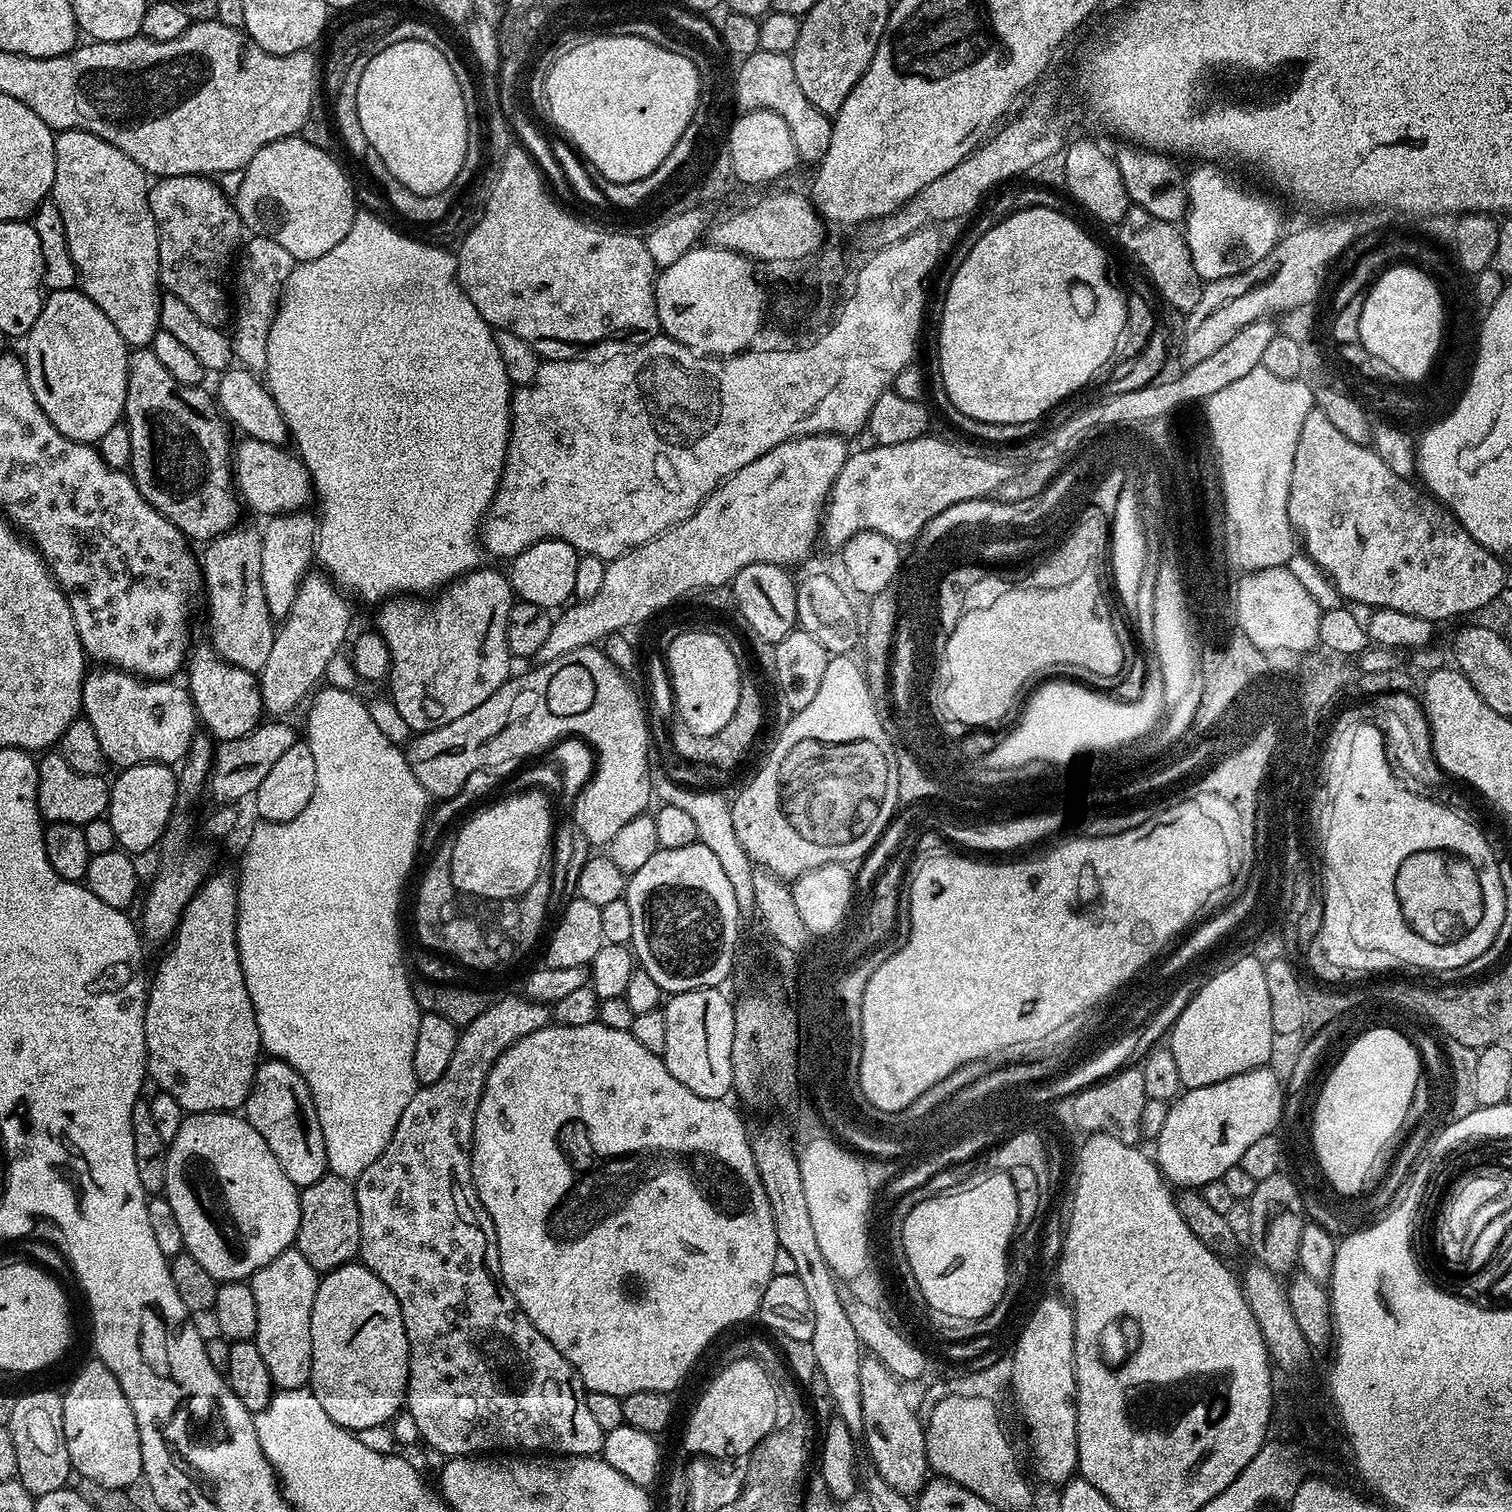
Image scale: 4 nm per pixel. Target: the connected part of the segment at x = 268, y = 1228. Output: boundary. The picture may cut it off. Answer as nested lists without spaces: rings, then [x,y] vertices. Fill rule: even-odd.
[[[193,1112],[185,1115],[182,1130],[178,1130],[176,1137],[168,1144],[163,1195],[168,1197],[170,1207],[174,1209],[174,1214],[178,1217],[178,1226],[182,1230],[186,1251],[194,1258],[198,1258],[198,1262],[202,1262],[202,1266],[206,1266],[206,1270],[210,1270],[210,1274],[217,1282],[247,1281],[258,1269],[266,1266],[266,1262],[278,1258],[278,1254],[293,1247],[300,1229],[300,1193],[296,1184],[290,1182],[290,1178],[286,1178],[286,1170],[282,1170],[282,1166],[278,1166],[278,1158],[274,1158],[274,1150],[270,1150],[270,1146],[266,1146],[266,1138],[262,1138],[262,1134],[258,1134],[258,1130],[254,1130],[252,1123],[240,1114]]]

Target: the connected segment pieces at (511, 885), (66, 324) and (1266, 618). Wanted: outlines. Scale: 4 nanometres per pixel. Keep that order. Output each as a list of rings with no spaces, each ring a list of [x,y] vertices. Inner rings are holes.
[[[537,790],[517,791],[513,795],[489,808],[481,807],[477,816],[459,825],[463,836],[453,839],[453,851],[456,853],[456,884],[460,887],[496,894],[520,891],[520,888],[537,883],[544,840],[552,840],[554,836],[550,800]]]
[[[76,288],[49,291],[23,344],[22,359],[30,390],[46,418],[63,436],[95,445],[110,426],[121,423],[130,348],[122,334],[114,330],[114,322],[94,306],[85,292]]]
[[[1285,566],[1283,568],[1267,568],[1261,572],[1247,573],[1235,585],[1234,597],[1240,618],[1243,621],[1241,629],[1248,629],[1249,636],[1252,636],[1253,640],[1256,640],[1258,644],[1270,648],[1283,648],[1286,654],[1296,650],[1307,653],[1311,649],[1311,644],[1315,645],[1320,639],[1318,626],[1320,625],[1322,605],[1312,597],[1311,590],[1291,572],[1292,570],[1291,567]]]

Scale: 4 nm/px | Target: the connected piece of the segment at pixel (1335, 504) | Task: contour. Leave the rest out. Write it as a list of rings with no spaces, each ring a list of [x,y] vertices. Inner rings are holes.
[[[1310,410],[1306,414],[1306,422],[1302,422],[1302,434],[1298,434],[1298,446],[1294,450],[1294,470],[1288,495],[1288,517],[1302,541],[1303,547],[1304,544],[1308,547],[1313,562],[1332,579],[1333,586],[1346,599],[1353,600],[1353,602],[1348,601],[1353,605],[1369,604],[1369,609],[1372,610],[1378,608],[1402,610],[1402,614],[1414,614],[1418,618],[1439,622],[1439,620],[1448,620],[1451,616],[1460,616],[1463,612],[1476,612],[1479,608],[1486,607],[1491,600],[1495,601],[1501,590],[1506,587],[1503,568],[1505,565],[1502,563],[1501,557],[1477,542],[1439,500],[1423,491],[1415,492],[1408,484],[1411,483],[1407,479],[1394,474],[1394,470],[1390,470],[1390,466],[1386,466],[1386,462],[1382,462],[1382,458],[1375,450],[1358,442],[1350,442],[1350,438],[1346,438],[1346,434],[1341,434],[1330,423],[1330,418],[1326,418],[1326,414],[1322,414],[1319,410]]]

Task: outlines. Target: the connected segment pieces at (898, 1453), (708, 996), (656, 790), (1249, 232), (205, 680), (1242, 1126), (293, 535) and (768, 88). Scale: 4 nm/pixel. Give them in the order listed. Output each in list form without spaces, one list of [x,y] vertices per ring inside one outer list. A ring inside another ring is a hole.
[[[865,1355],[860,1361],[858,1370],[858,1382],[862,1386],[862,1418],[864,1419],[864,1434],[862,1443],[868,1447],[872,1455],[875,1475],[881,1476],[894,1490],[901,1492],[904,1496],[912,1498],[923,1489],[930,1476],[928,1466],[928,1455],[924,1449],[925,1425],[916,1417],[908,1396],[904,1393],[905,1385],[896,1379],[896,1375],[884,1365],[876,1356]]]
[[[699,988],[686,990],[667,997],[662,1011],[666,1018],[666,1050],[662,1057],[666,1070],[702,1098],[722,1100],[733,1091],[732,1047],[734,1046],[734,1004],[723,996],[720,988]]]
[[[653,775],[652,795],[660,804],[678,806],[698,826],[697,841],[706,846],[718,858],[730,886],[734,886],[734,898],[738,902],[741,913],[748,914],[755,909],[754,878],[752,877],[754,865],[752,859],[742,850],[742,842],[738,842],[738,834],[734,834],[734,814],[732,813],[732,800],[724,797],[720,792],[691,792],[680,784],[675,784],[668,776]]]
[[[1204,162],[1201,168],[1186,176],[1188,228],[1183,229],[1183,234],[1188,241],[1194,270],[1198,270],[1205,282],[1221,280],[1251,268],[1266,258],[1282,237],[1279,210],[1266,197],[1239,188],[1212,164],[1215,163]]]
[[[204,646],[196,654],[194,652],[192,659],[186,670],[186,673],[188,672],[186,687],[192,696],[192,704],[196,707],[199,721],[212,730],[211,735],[217,741],[223,742],[242,738],[254,731],[256,725],[261,723],[264,712],[257,677],[244,668],[236,668],[232,664],[214,658],[214,653],[208,646]]]
[[[1265,1066],[1263,1068],[1251,1068],[1249,1072],[1238,1074],[1234,1078],[1226,1078],[1222,1082],[1214,1082],[1210,1086],[1202,1086],[1201,1088],[1189,1088],[1181,1091],[1180,1095],[1175,1100],[1168,1104],[1168,1113],[1166,1114],[1166,1122],[1162,1126],[1160,1133],[1154,1137],[1154,1144],[1156,1144],[1156,1152],[1154,1151],[1154,1159],[1160,1171],[1164,1173],[1164,1179],[1168,1181],[1169,1185],[1177,1186],[1184,1190],[1200,1190],[1205,1184],[1214,1182],[1215,1180],[1222,1180],[1226,1170],[1231,1167],[1239,1165],[1242,1154],[1246,1154],[1246,1149],[1249,1148],[1255,1140],[1263,1136],[1273,1135],[1277,1131],[1276,1127],[1281,1127],[1282,1117],[1286,1112],[1286,1092],[1282,1087],[1282,1081],[1272,1072],[1271,1068]]]
[[[299,512],[271,517],[261,535],[263,593],[266,595],[268,613],[274,620],[283,620],[288,616],[300,584],[309,571],[308,564],[313,563],[315,557],[315,532],[318,524],[315,517],[308,514]]]
[[[756,52],[752,56],[743,57],[740,72],[735,73],[734,80],[740,84],[740,97],[737,105],[744,112],[756,112],[759,108],[770,110],[790,126],[790,138],[794,138],[796,155],[801,161],[819,162],[830,150],[832,137],[832,120],[824,112],[820,112],[811,104],[802,92],[795,77],[791,55]]]

